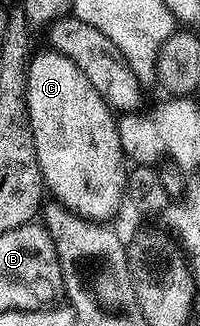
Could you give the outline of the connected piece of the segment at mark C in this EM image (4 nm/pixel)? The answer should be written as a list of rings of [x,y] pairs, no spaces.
[[[44,52],[30,60],[25,96],[44,188],[53,192],[52,200],[80,217],[108,222],[127,197],[127,161],[119,143],[117,117],[67,55]]]

